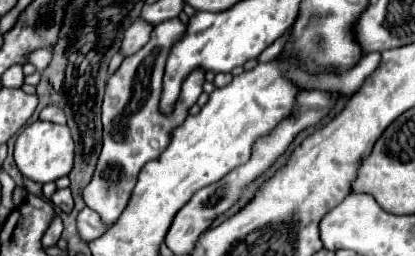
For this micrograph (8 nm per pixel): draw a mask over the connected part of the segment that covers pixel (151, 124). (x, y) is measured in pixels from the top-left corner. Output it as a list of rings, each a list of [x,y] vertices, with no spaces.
[[[179,18],[161,22],[153,28],[151,40],[133,56],[127,56],[119,70],[109,76],[105,86],[105,100],[103,100],[103,148],[97,160],[95,176],[91,184],[83,190],[85,204],[95,210],[103,224],[113,224],[121,212],[125,210],[129,196],[135,188],[137,176],[141,168],[159,156],[159,152],[165,150],[169,142],[169,132],[183,124],[187,118],[187,110],[197,102],[199,94],[203,92],[205,82],[205,70],[195,68],[189,72],[183,80],[183,88],[179,94],[179,100],[175,102],[175,108],[165,114],[159,110],[159,100],[163,92],[163,70],[167,56],[185,34],[185,24]]]

